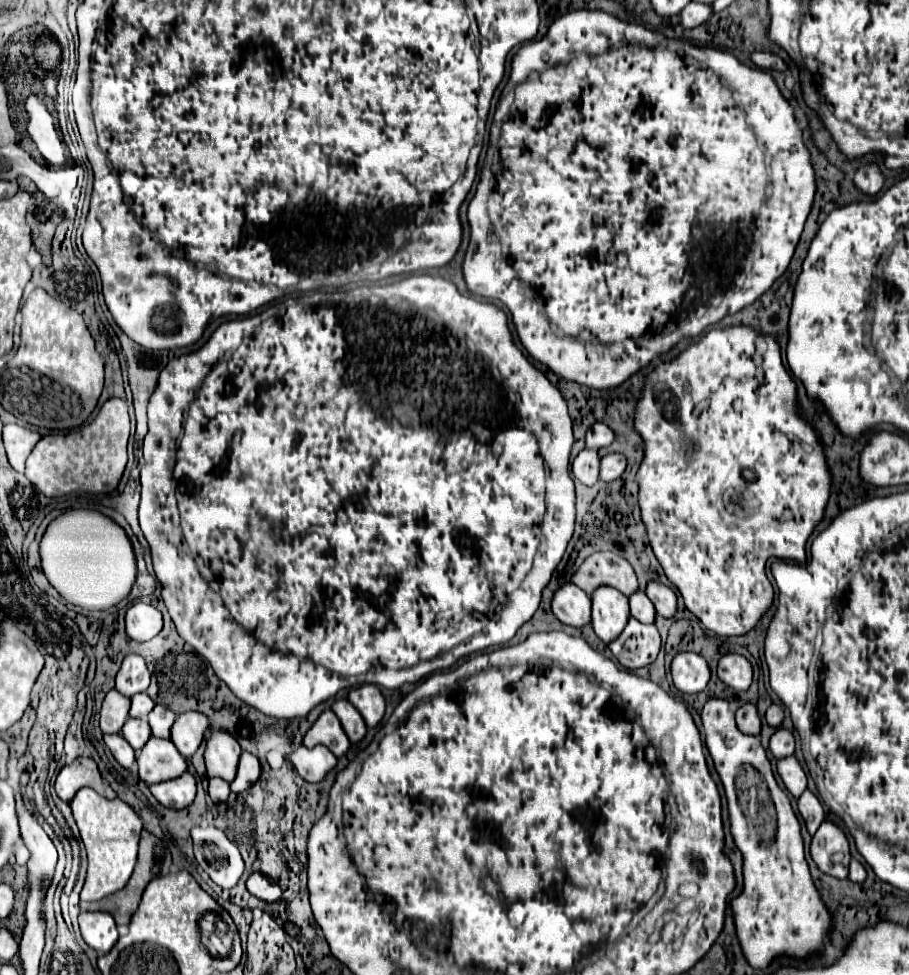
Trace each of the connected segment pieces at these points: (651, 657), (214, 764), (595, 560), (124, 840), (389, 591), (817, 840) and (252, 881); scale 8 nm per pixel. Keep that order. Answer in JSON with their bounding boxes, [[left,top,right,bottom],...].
[[608,617,660,669],[204,729,242,783],[572,551,638,595],[70,789,142,901],[140,263,576,719],[810,821,850,879],[246,873,280,901]]

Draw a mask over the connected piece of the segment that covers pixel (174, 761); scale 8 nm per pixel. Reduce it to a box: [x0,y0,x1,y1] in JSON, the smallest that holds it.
[136,737,186,785]

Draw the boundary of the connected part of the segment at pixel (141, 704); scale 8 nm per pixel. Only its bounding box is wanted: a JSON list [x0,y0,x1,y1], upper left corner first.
[130,693,154,717]

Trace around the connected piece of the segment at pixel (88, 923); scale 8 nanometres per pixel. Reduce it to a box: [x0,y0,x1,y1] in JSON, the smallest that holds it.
[78,911,118,953]

